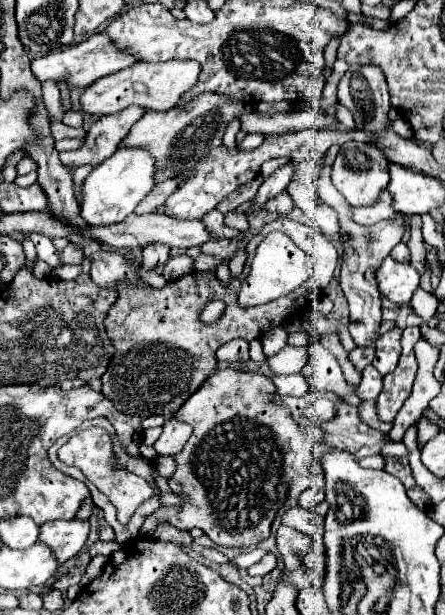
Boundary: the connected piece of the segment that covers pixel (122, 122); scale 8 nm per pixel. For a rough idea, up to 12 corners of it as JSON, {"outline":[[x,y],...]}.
{"outline":[[142,107],[100,117],[82,147],[60,153],[70,173],[100,165],[144,115]]}

